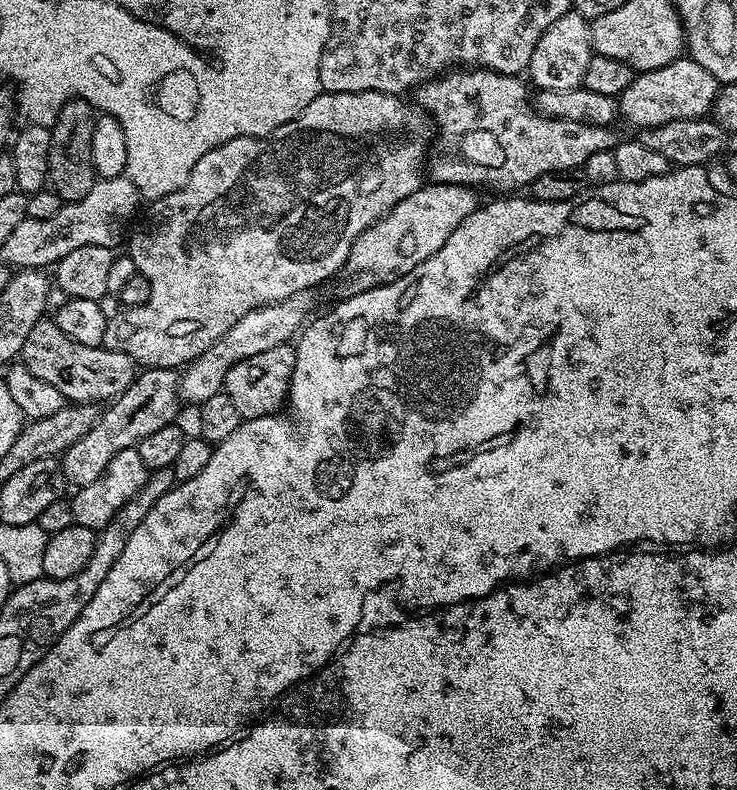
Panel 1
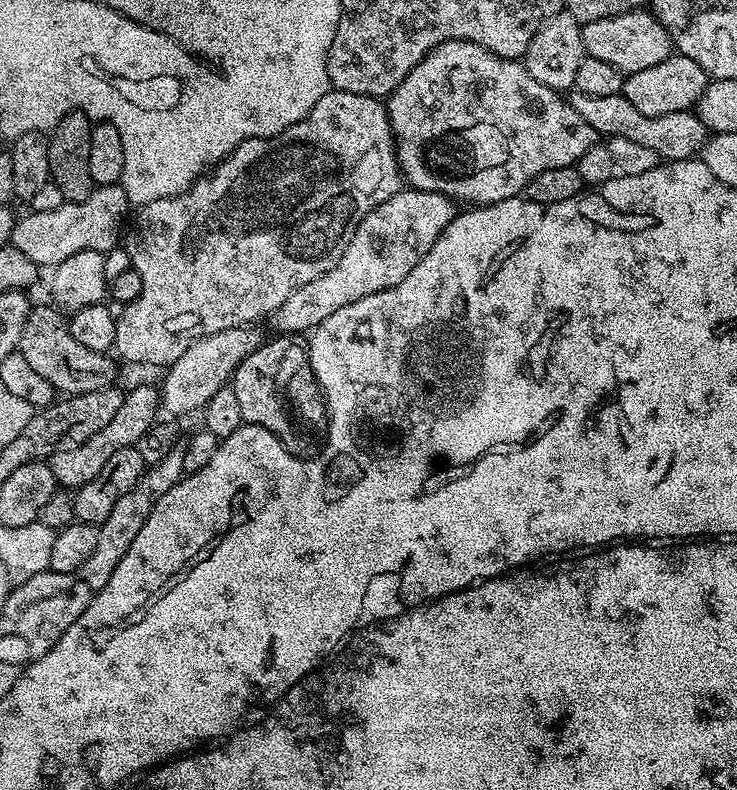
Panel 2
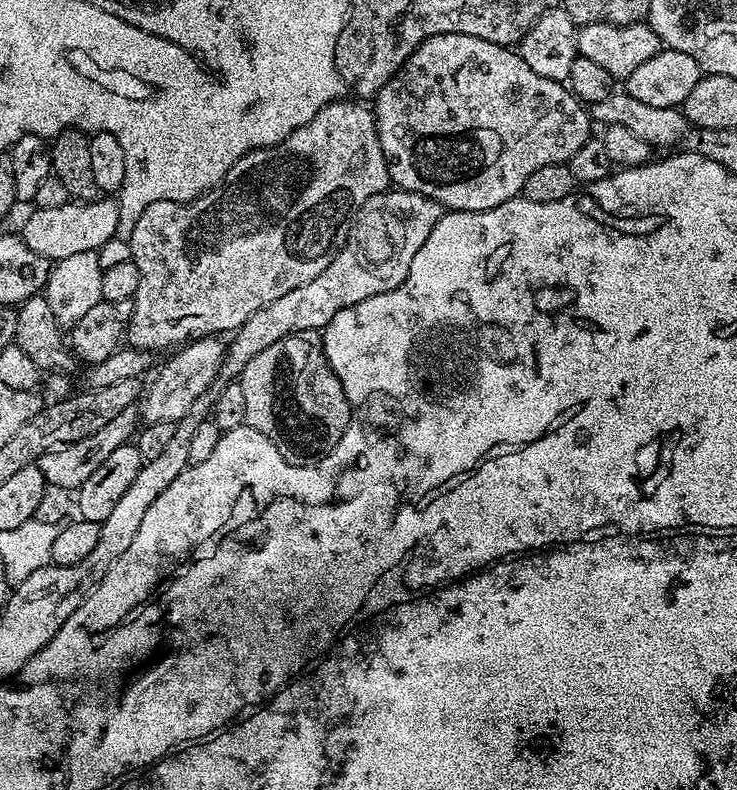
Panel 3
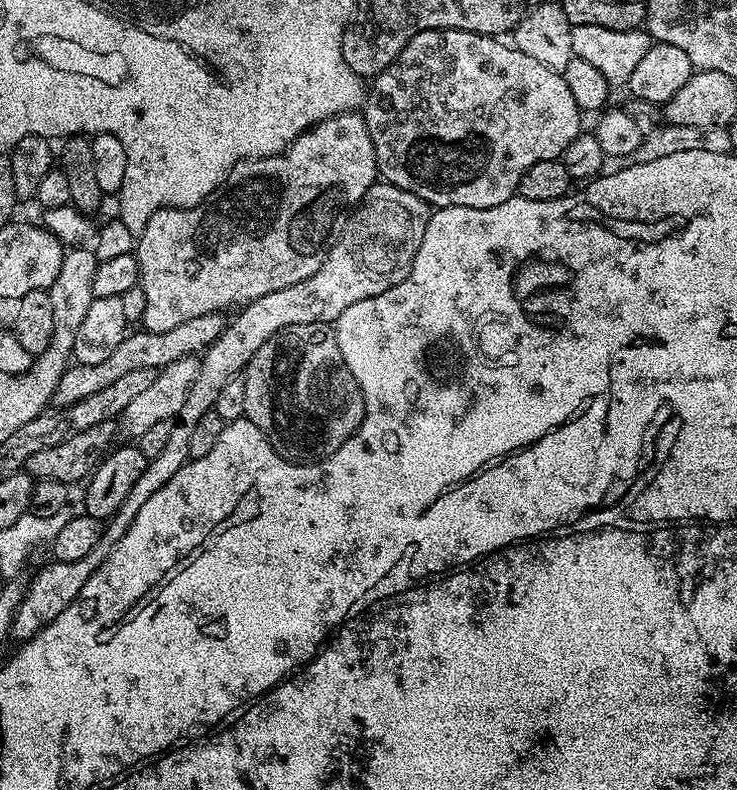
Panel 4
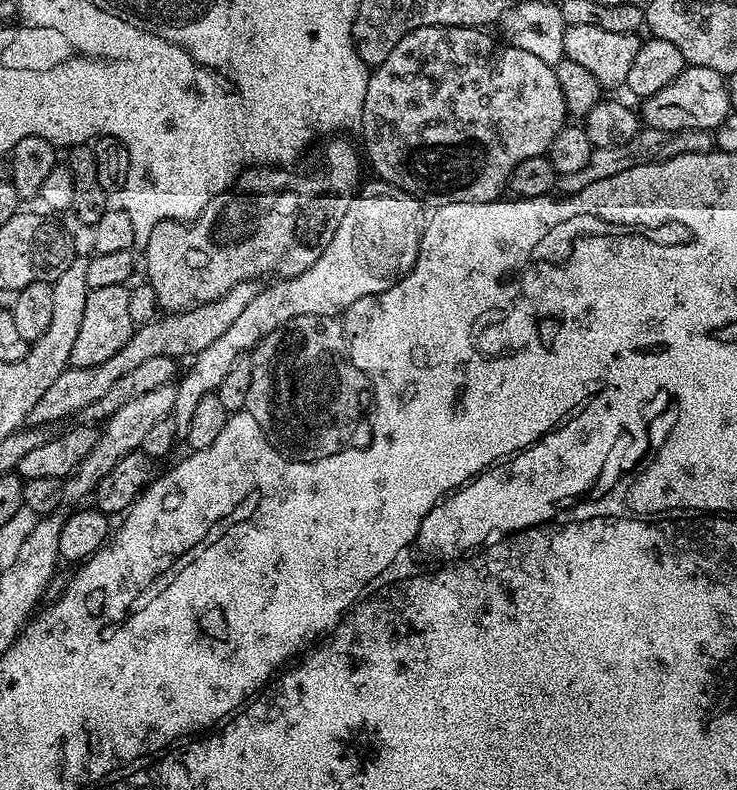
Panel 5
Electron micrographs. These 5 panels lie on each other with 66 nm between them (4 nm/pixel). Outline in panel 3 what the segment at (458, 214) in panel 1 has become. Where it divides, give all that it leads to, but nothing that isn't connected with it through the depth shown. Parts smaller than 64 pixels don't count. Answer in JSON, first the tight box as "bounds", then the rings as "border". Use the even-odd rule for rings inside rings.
{"bounds":[219,190,442,381],"border":[[[389,190],[374,194],[356,211],[342,250],[338,250],[334,262],[330,262],[330,266],[326,266],[318,278],[310,278],[310,282],[298,286],[298,290],[282,294],[282,298],[270,302],[270,306],[250,314],[250,318],[246,318],[246,322],[236,329],[227,341],[219,379],[235,381],[246,362],[250,362],[254,354],[262,354],[266,346],[274,346],[278,338],[286,338],[291,332],[323,330],[334,314],[338,314],[338,310],[346,310],[346,306],[374,298],[374,294],[394,290],[404,281],[406,274],[410,274],[414,254],[422,250],[422,242],[430,238],[430,230],[434,230],[441,215],[442,206],[436,200],[417,192]]]}

